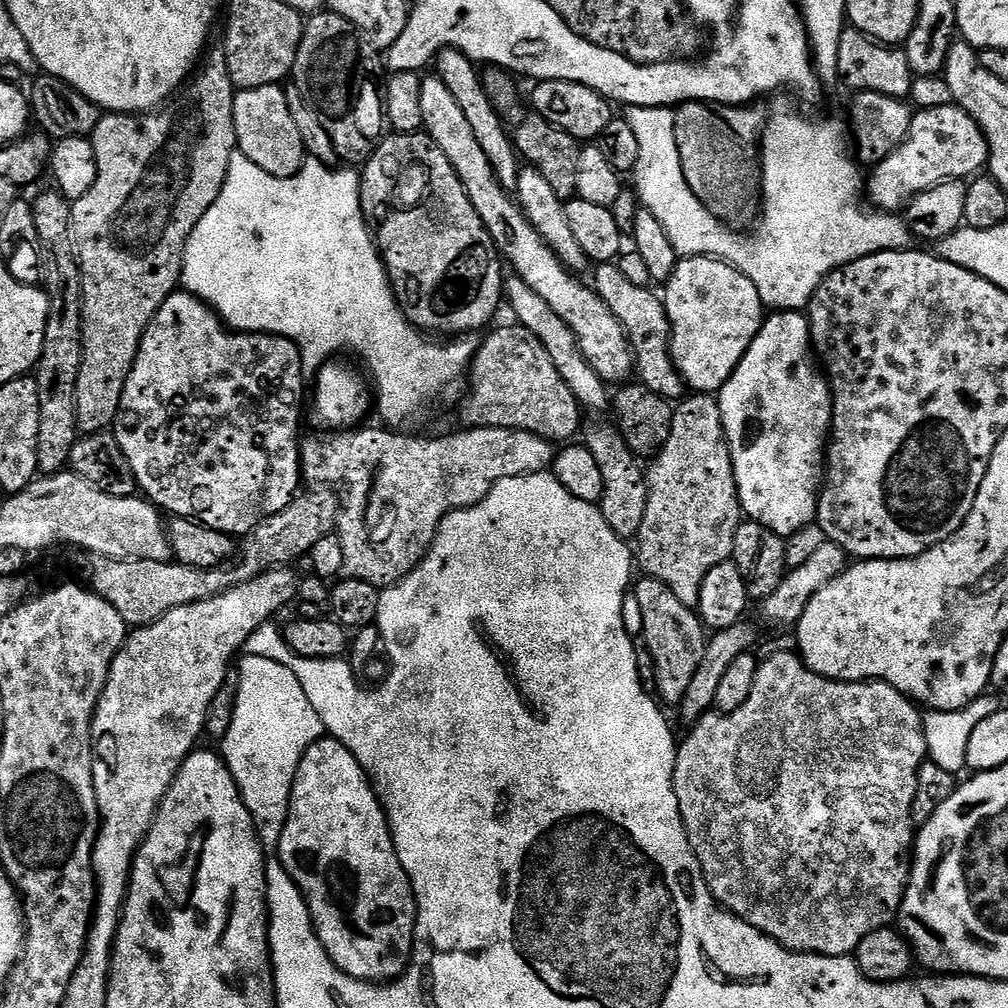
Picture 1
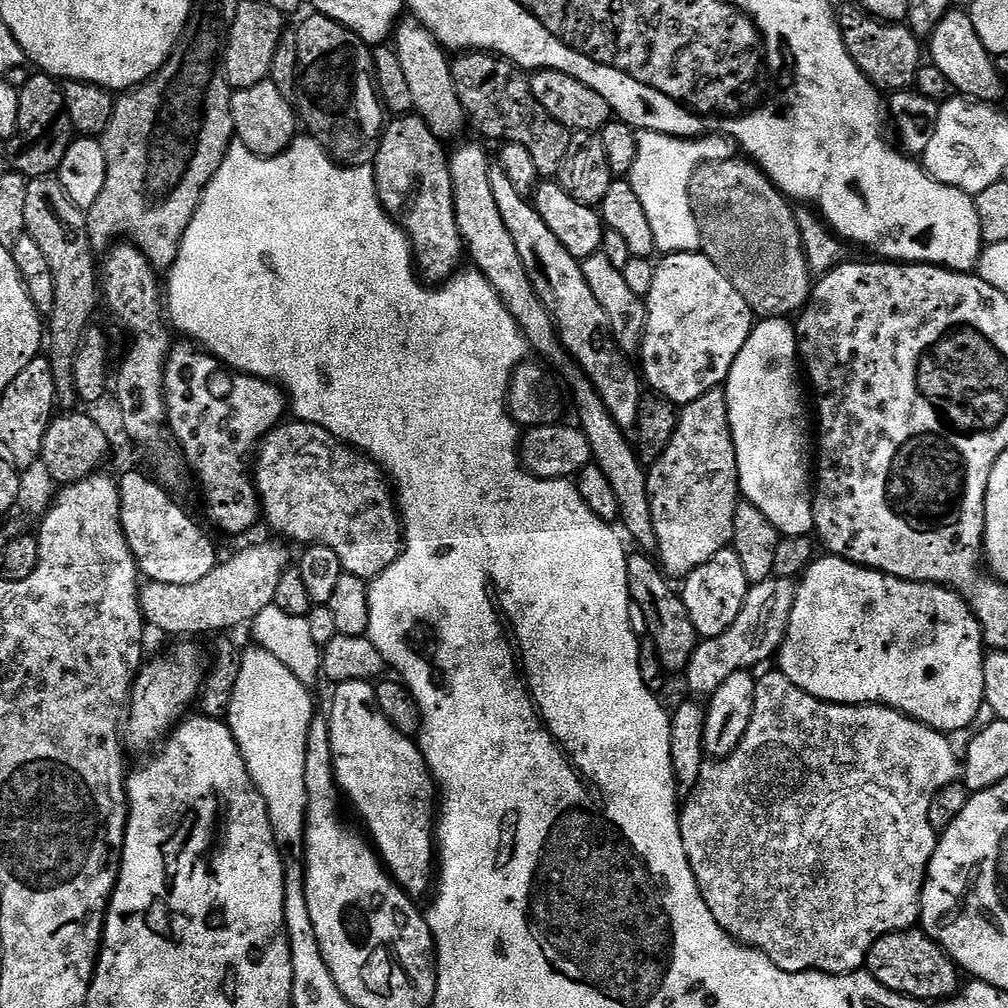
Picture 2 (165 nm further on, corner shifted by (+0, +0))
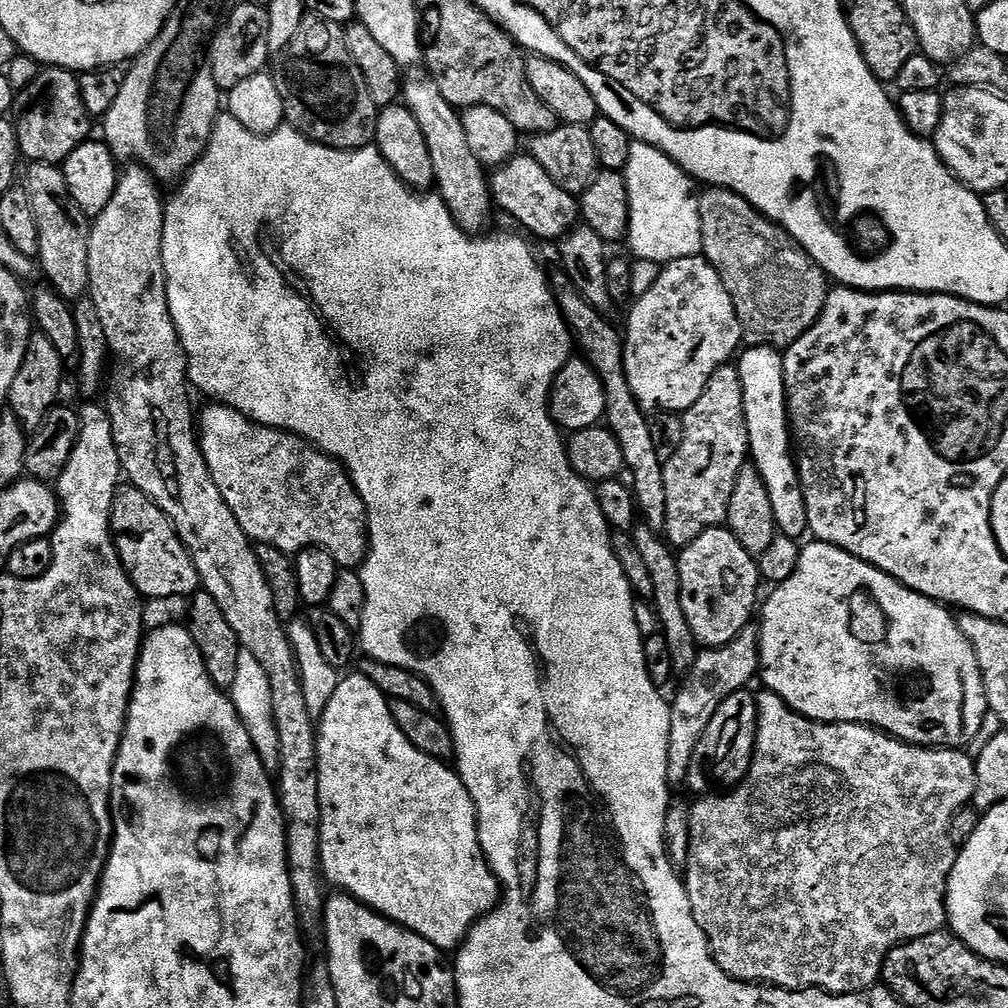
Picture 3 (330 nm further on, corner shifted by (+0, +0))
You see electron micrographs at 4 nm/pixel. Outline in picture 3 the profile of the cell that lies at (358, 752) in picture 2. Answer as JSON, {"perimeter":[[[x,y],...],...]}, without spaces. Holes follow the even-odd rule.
{"perimeter":[[[353,674],[345,675],[339,686],[334,690],[326,710],[318,718],[318,731],[316,734],[316,777],[318,778],[318,798],[320,799],[320,866],[327,883],[332,884],[333,889],[347,894],[373,908],[379,916],[385,916],[387,920],[393,920],[408,928],[414,934],[426,938],[435,948],[441,950],[459,949],[468,931],[472,929],[480,917],[492,911],[500,902],[502,889],[500,880],[490,870],[490,866],[484,857],[484,851],[478,838],[478,822],[476,821],[476,807],[470,798],[470,790],[462,782],[460,773],[455,767],[449,766],[445,761],[435,760],[432,756],[422,754],[398,730],[398,726],[392,717],[392,705],[387,696],[382,694],[374,682],[370,682],[365,676]]]}

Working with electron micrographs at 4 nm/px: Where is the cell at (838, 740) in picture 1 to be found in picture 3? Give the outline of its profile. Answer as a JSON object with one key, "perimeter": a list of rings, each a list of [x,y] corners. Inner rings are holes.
{"perimeter":[[[767,690],[757,691],[755,698],[756,749],[752,755],[752,765],[744,775],[744,779],[723,794],[701,795],[697,799],[700,801],[691,805],[688,814],[690,818],[690,854],[688,855],[688,867],[686,869],[686,883],[692,913],[698,922],[698,926],[702,926],[702,930],[706,934],[708,948],[712,952],[714,962],[718,962],[720,969],[727,976],[733,976],[735,980],[744,980],[747,984],[766,984],[774,988],[790,988],[793,990],[797,988],[818,988],[821,992],[835,992],[837,994],[841,992],[864,992],[881,979],[884,971],[884,959],[892,948],[905,944],[907,940],[917,940],[926,934],[939,932],[947,925],[948,911],[944,905],[944,899],[948,889],[948,879],[952,873],[958,851],[958,845],[954,843],[952,835],[948,831],[956,813],[972,804],[972,796],[976,792],[976,766],[973,757],[971,755],[967,756],[967,751],[955,748],[923,748],[920,744],[907,744],[905,740],[897,740],[895,736],[890,736],[887,732],[873,728],[870,724],[823,724],[821,720],[811,720],[802,714],[798,714],[785,700],[778,698],[778,694]]]}

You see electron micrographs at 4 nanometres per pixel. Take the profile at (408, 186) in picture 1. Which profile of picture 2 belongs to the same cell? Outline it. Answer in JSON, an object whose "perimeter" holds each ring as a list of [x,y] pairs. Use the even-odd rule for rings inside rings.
{"perimeter":[[[409,114],[393,119],[385,127],[374,161],[376,193],[380,195],[382,206],[390,219],[408,235],[419,275],[432,286],[451,280],[461,267],[460,259],[465,259],[466,256],[464,239],[458,230],[458,218],[454,210],[454,190],[448,165],[450,156],[446,148],[444,152],[444,148],[445,145],[432,133],[430,126],[426,126],[424,120],[415,114]]]}

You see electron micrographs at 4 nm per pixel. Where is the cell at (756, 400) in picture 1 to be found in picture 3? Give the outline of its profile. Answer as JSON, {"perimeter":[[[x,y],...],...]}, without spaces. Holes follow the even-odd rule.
{"perimeter":[[[766,344],[745,347],[739,353],[738,367],[742,378],[742,402],[751,463],[756,465],[762,482],[766,482],[766,494],[770,494],[770,506],[774,506],[779,535],[803,537],[808,532],[808,515],[788,423],[788,395],[784,393],[784,357],[781,349],[769,348]]]}

